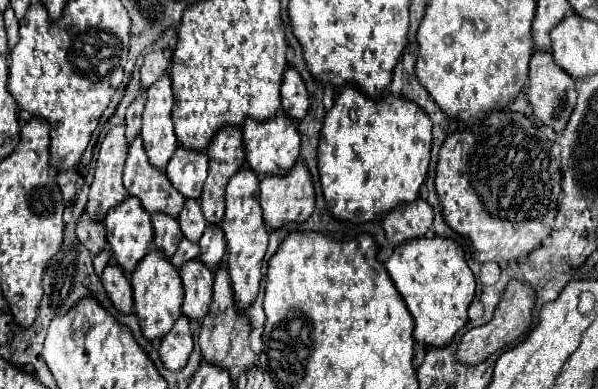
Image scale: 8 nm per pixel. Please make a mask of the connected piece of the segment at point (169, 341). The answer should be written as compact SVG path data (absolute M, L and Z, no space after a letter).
M180 315L180 319L174 323L172 331L162 337L160 359L168 369L178 371L186 365L186 359L188 359L190 351L192 351L190 319L186 315Z

